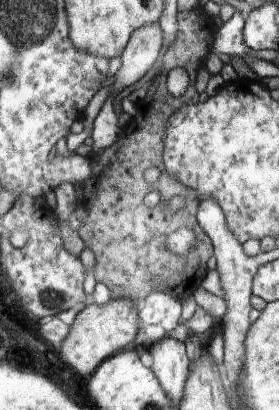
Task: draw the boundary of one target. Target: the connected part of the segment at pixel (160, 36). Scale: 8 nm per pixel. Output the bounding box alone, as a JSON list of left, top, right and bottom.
[115,22,165,94]

